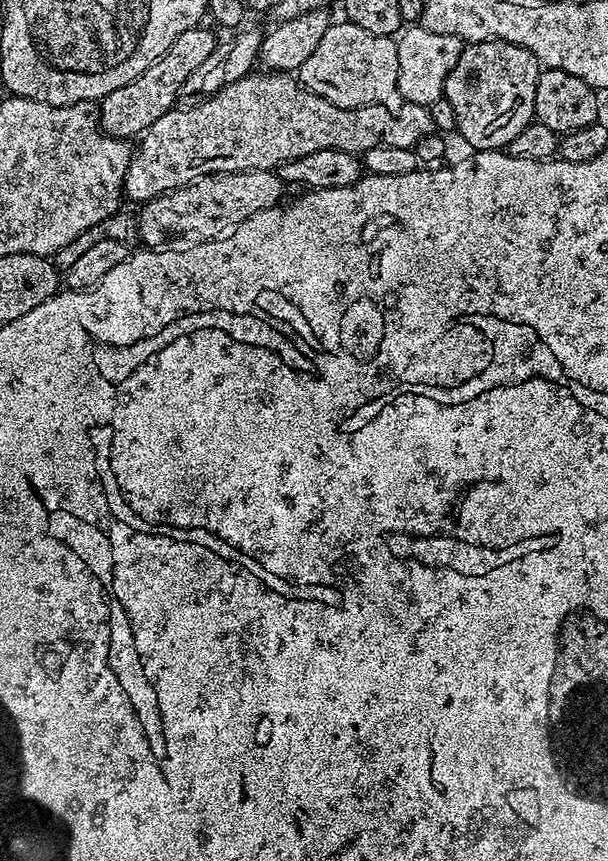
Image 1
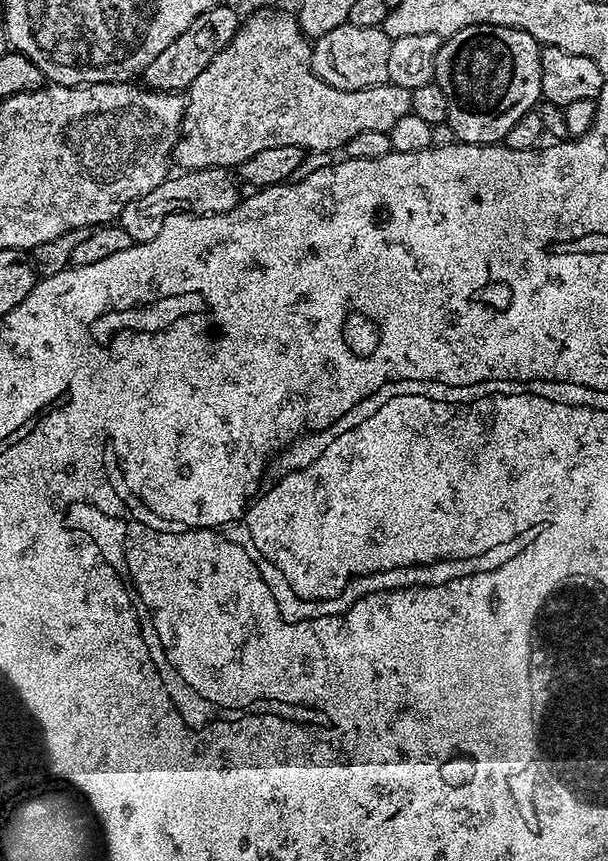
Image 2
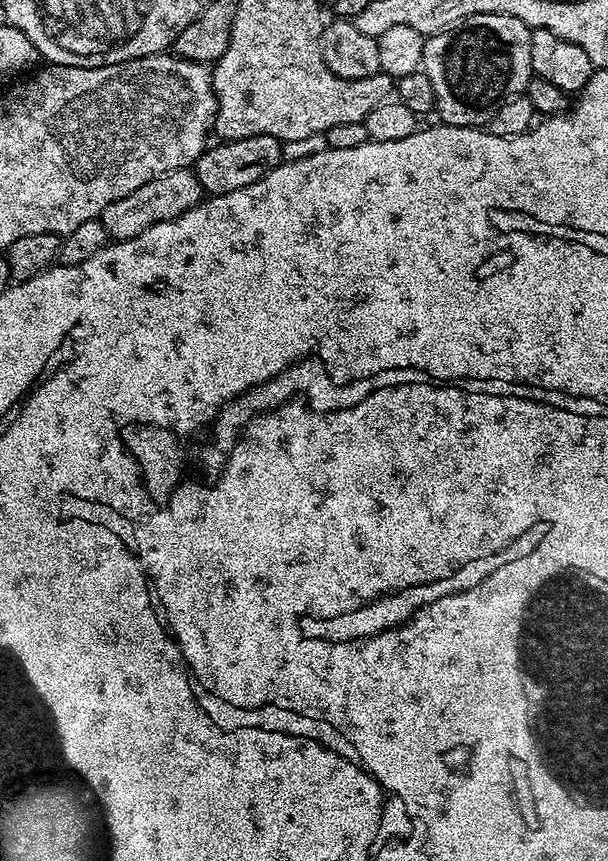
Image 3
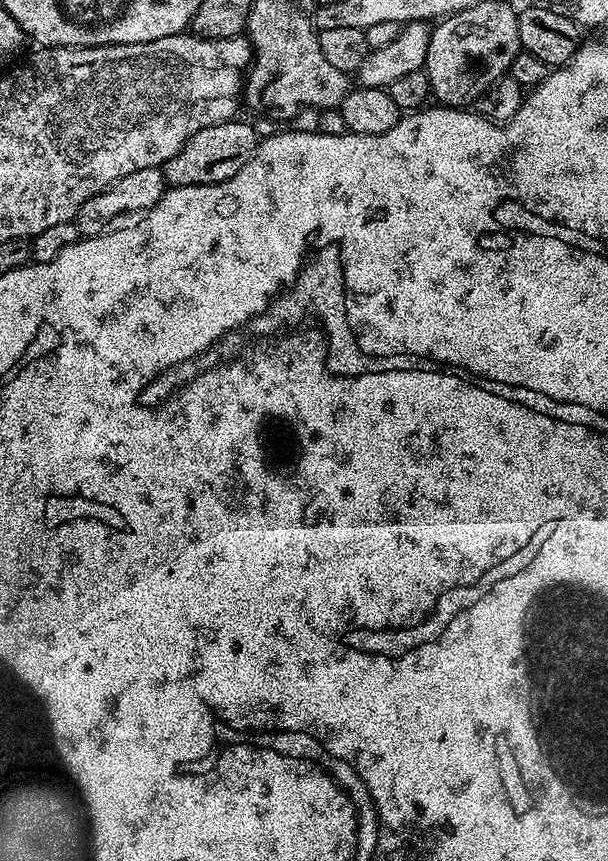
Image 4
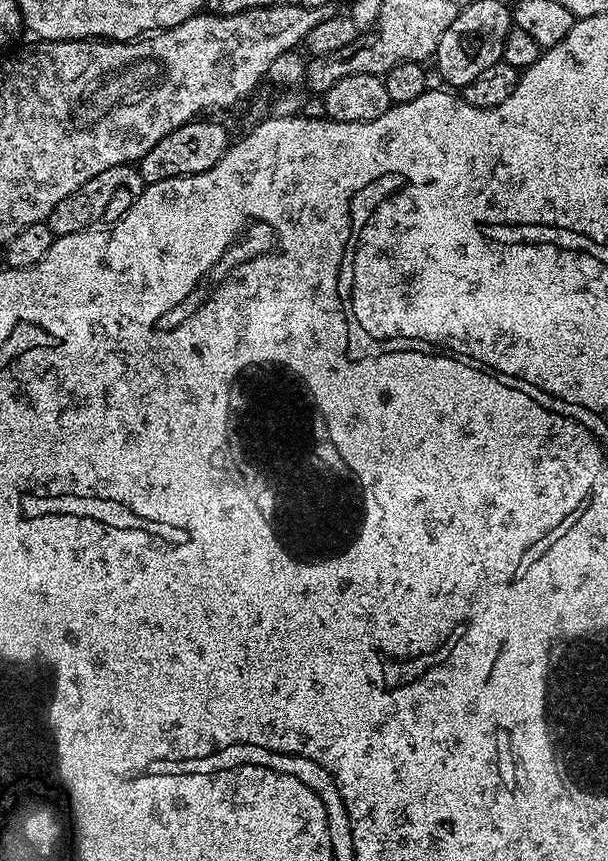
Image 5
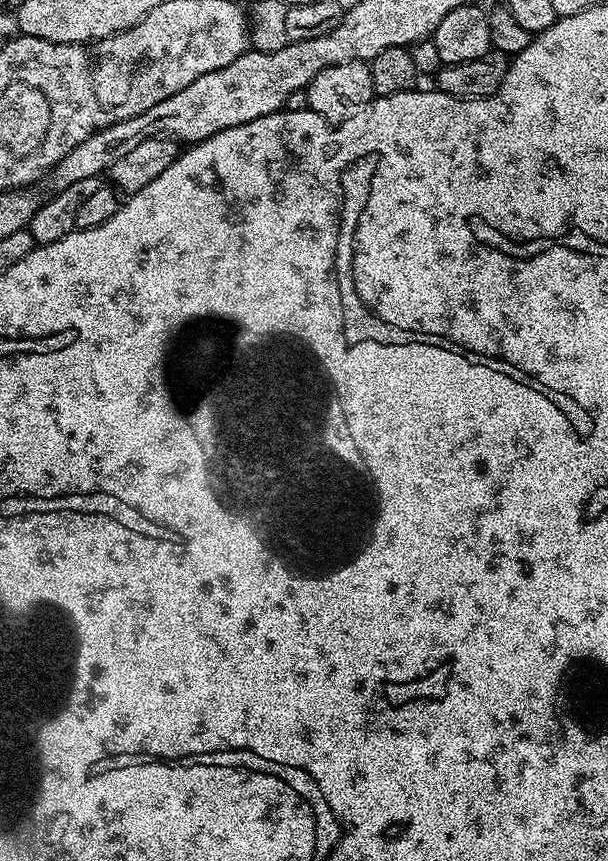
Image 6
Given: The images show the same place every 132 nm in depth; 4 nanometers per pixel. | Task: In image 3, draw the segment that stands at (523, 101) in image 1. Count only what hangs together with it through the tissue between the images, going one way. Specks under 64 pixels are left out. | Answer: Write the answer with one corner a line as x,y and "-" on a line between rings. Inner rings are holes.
474,14
453,28
431,33
424,42
424,62
422,70
430,78
436,99
434,112
443,123
450,126
484,128
494,118
498,106
511,96
519,96
533,78
530,62
530,38
532,29
510,14

